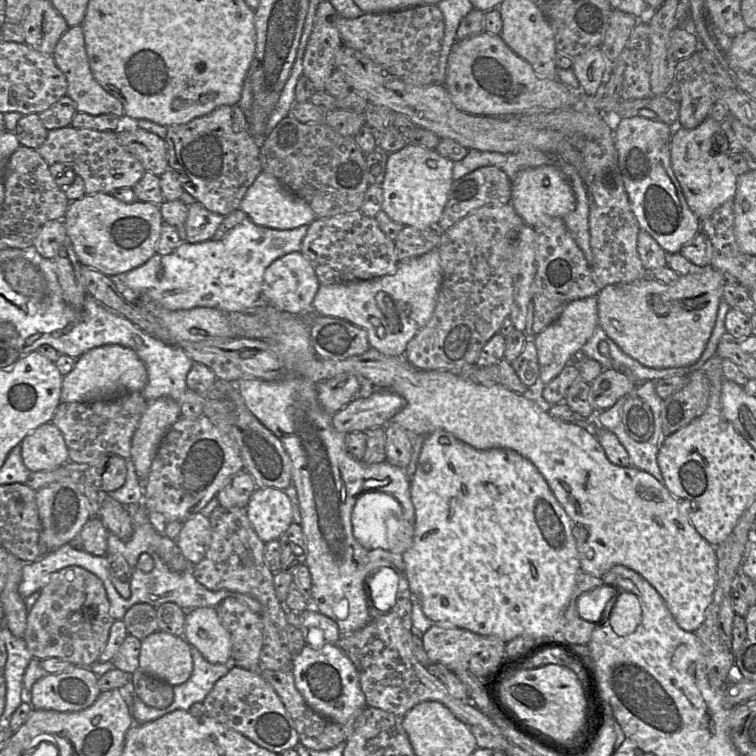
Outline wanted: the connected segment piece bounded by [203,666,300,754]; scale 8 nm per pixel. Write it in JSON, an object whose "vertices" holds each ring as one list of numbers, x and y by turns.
{"vertices":[[233,666,203,701,206,715,241,733,260,747,280,754,300,742,293,720,273,687,257,672]]}

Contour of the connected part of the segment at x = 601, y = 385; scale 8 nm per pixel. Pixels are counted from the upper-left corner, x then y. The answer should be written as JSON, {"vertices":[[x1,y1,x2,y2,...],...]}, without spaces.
{"vertices":[[609,369,590,383,590,404,596,412,611,408,624,395,633,394,637,382,625,373]]}

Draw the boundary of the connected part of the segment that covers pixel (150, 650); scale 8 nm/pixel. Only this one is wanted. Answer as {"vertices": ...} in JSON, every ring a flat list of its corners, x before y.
{"vertices":[[158,630,142,640,139,669,171,686,180,685,193,671,190,645,183,636]]}

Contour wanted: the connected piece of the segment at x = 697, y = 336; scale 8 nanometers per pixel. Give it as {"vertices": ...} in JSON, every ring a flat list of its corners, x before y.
{"vertices":[[705,267,703,271,679,276,674,284,664,284,648,276,629,284,607,285,596,295,598,324,625,354,646,367,661,369,691,366,700,359,711,337,726,283,718,271]]}

